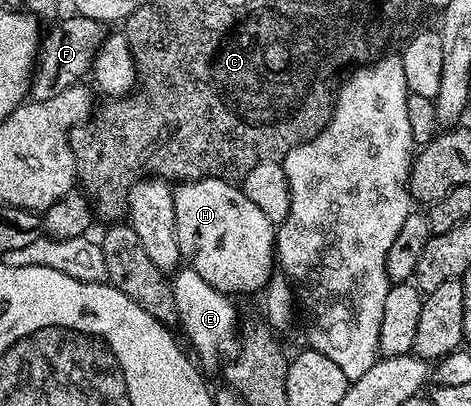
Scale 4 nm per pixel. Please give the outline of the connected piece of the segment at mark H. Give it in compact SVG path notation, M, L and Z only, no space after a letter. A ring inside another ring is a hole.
M191 179L179 187L173 192L176 241L188 267L226 296L261 292L276 271L276 224L233 182Z

